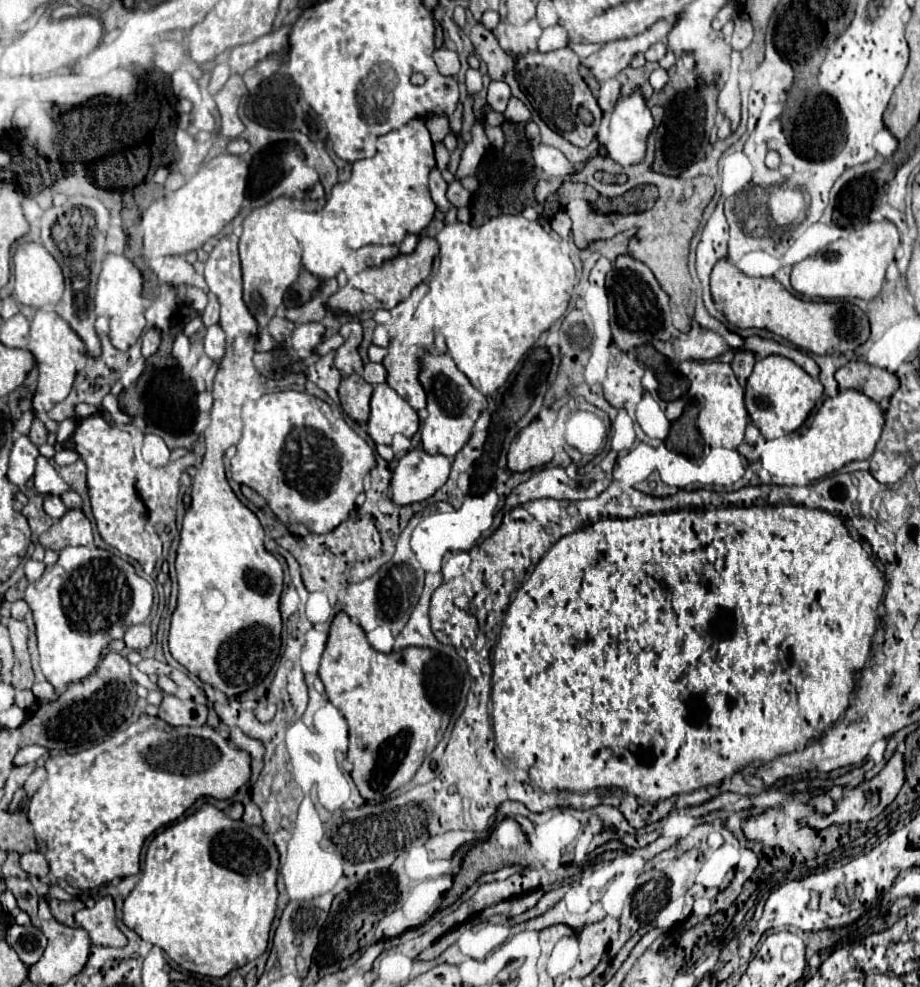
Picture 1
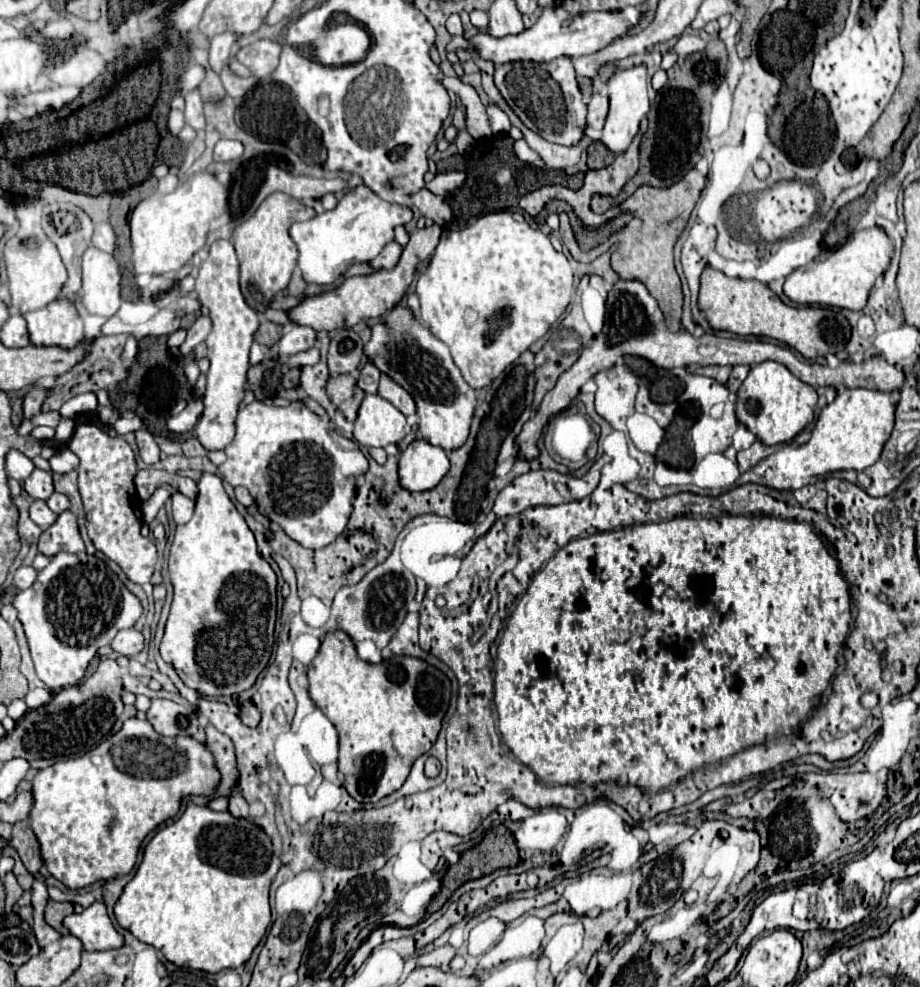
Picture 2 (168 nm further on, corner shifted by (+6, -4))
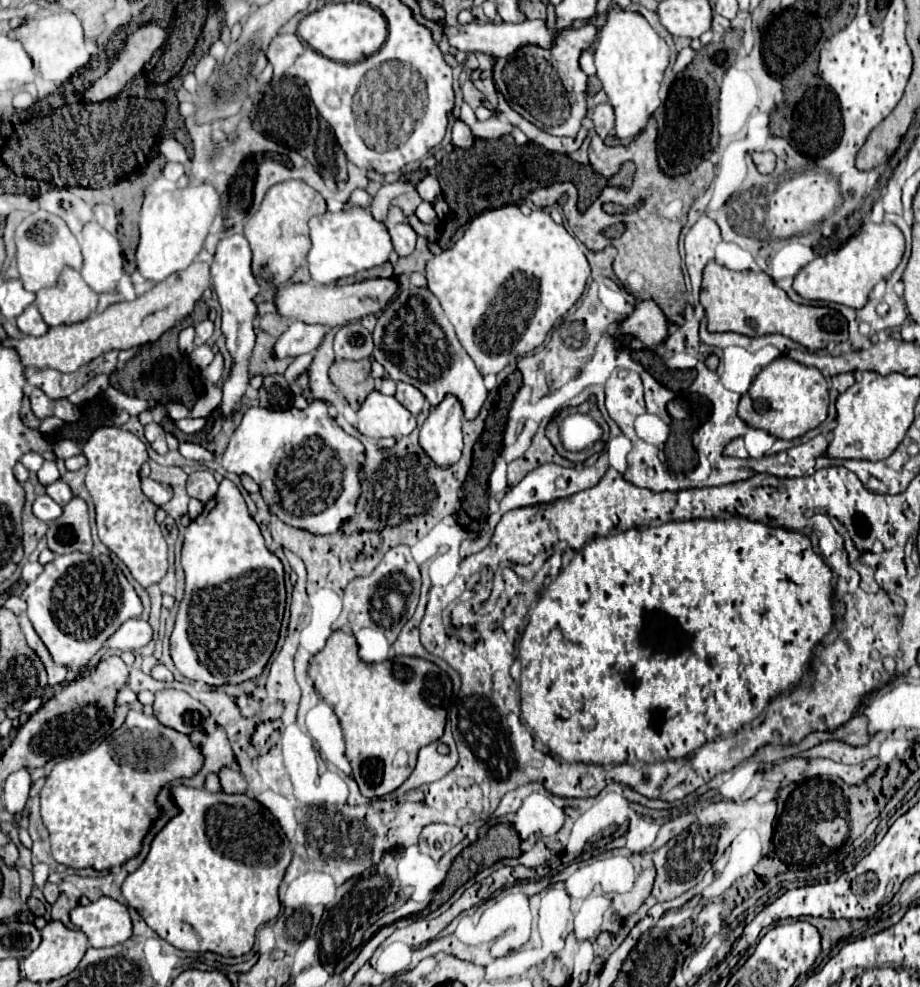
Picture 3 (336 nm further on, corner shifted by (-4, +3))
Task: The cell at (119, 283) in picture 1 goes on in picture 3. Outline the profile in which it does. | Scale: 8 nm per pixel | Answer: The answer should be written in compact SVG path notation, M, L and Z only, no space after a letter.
M88 222L82 228L82 256L84 264L80 274L86 284L98 294L114 292L124 266L118 238L98 222Z

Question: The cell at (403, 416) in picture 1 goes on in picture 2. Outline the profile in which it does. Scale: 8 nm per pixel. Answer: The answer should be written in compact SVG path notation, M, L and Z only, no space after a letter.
M366 395L360 409L358 409L358 419L354 421L354 439L360 445L366 447L386 447L388 443L398 443L410 433L410 425L406 417L386 399L380 395Z

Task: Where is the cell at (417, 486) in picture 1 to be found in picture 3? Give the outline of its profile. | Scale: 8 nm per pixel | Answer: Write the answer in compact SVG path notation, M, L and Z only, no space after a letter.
M444 396L444 400L430 410L420 430L420 444L438 466L446 468L460 460L462 420L464 408L456 396Z

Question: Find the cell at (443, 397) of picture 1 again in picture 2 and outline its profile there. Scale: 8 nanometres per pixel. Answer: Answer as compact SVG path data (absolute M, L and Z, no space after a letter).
M394 307L388 317L384 319L384 323L376 323L372 327L372 337L370 341L364 345L364 353L368 355L370 361L374 361L374 365L388 373L396 383L400 383L408 393L412 393L414 401L416 401L416 409L418 409L418 417L420 417L420 437L436 447L442 447L446 453L462 447L466 443L468 431L470 431L470 423L472 423L472 415L474 415L474 407L476 407L476 391L464 381L464 377L460 375L460 369L454 365L448 347L436 339L426 327L422 327L410 313L410 309L406 307Z

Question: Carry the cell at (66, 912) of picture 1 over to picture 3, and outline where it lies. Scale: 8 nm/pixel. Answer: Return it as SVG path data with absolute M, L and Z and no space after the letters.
M60 894L58 900L52 904L52 912L50 912L50 914L52 914L54 920L60 920L64 926L72 928L72 922L70 922L70 918L68 918L70 908L72 908L72 904L70 904L70 900L66 898L66 894Z

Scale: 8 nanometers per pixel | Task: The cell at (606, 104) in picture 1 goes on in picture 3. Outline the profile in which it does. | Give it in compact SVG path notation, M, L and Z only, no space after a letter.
M608 102L596 106L596 110L592 114L592 120L594 120L594 126L596 126L596 134L600 138L606 138L610 134L610 130L614 128L614 110L612 110L612 106Z

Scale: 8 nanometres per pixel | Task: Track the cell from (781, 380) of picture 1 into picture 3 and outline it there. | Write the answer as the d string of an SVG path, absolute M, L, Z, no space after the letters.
M788 356L778 358L762 368L750 390L742 396L738 416L752 428L766 430L768 434L792 440L804 436L826 420L828 414L828 382L818 368L804 366Z

